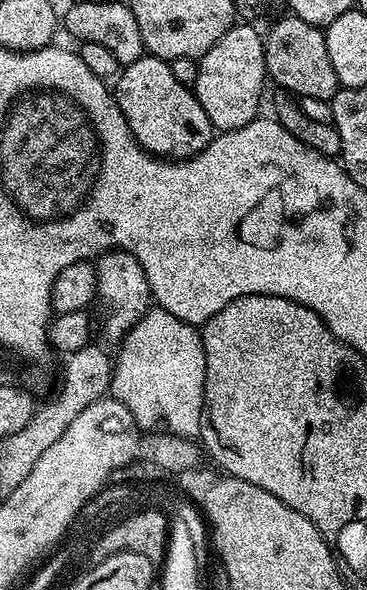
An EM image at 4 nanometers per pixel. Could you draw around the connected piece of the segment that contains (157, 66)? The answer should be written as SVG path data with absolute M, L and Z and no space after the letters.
M145 55L123 66L114 81L114 96L136 143L153 157L187 159L201 153L213 139L210 115L202 111L195 92L178 83L171 64L163 57Z

